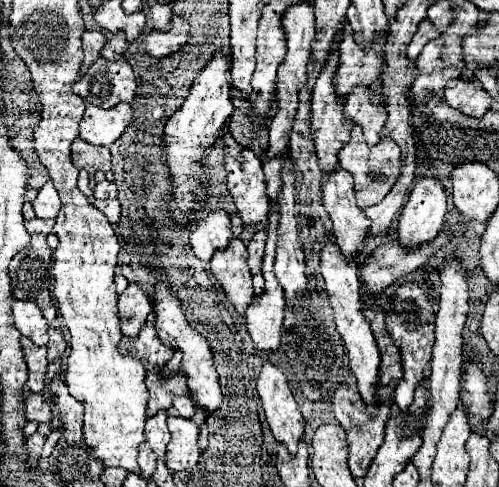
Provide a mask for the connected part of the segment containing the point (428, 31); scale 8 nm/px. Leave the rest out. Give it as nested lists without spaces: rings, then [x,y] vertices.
[[[425,19],[425,21],[419,25],[417,33],[413,35],[413,41],[411,41],[409,47],[407,47],[407,57],[409,57],[411,61],[417,61],[421,49],[423,49],[431,39],[437,39],[439,35],[441,35],[441,31],[437,31],[437,29],[431,25],[431,21]]]

